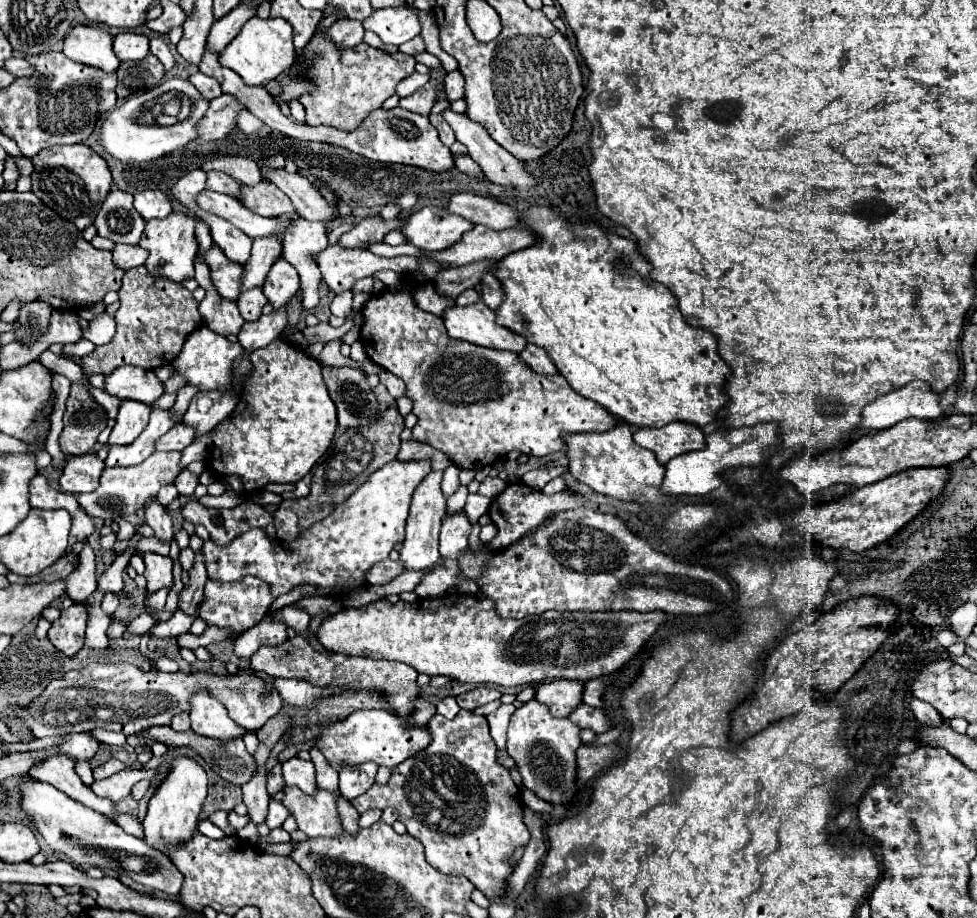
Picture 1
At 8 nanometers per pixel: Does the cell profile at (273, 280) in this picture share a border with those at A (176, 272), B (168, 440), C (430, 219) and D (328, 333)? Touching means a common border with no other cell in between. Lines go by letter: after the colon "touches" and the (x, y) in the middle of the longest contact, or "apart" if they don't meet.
A: apart
B: apart
C: apart
D: apart

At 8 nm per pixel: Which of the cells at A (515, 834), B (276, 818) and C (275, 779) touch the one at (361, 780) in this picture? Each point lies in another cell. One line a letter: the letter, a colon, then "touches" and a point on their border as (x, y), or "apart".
A: touches (362, 793)
B: apart
C: apart

